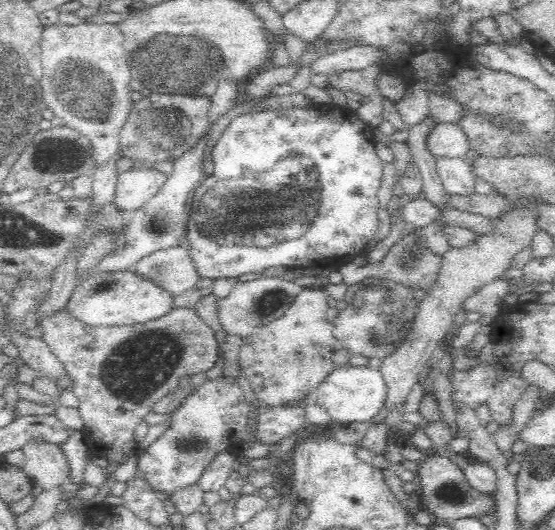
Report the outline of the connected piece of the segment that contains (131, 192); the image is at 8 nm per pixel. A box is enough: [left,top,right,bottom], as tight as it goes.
[115,166,168,210]

